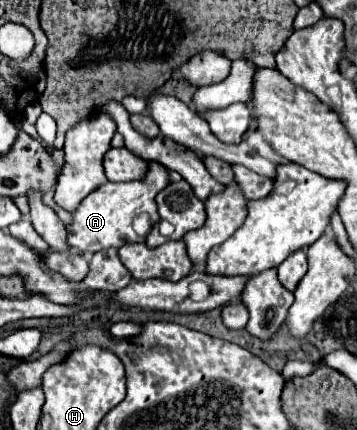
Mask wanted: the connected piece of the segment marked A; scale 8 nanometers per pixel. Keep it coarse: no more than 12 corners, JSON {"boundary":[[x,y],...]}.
{"boundary":[[152,162],[144,180],[90,192],[68,228],[68,246],[98,252],[140,242],[138,214],[158,222],[168,184]]}

